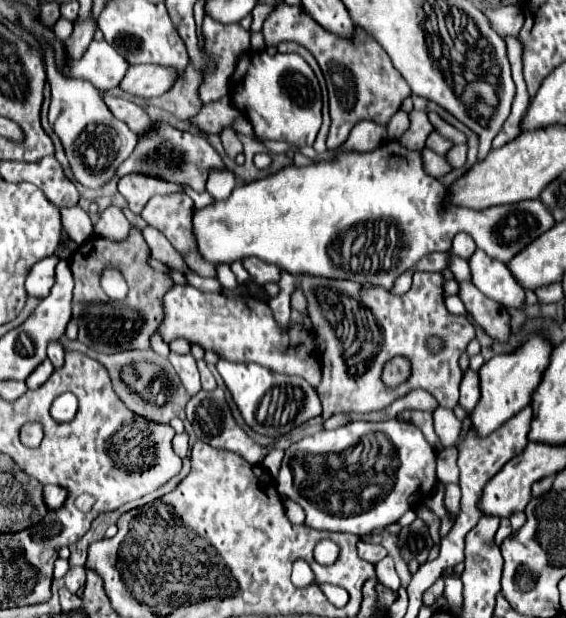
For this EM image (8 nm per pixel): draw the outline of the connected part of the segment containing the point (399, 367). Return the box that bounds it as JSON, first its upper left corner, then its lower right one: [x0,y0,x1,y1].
[383,358,409,386]

